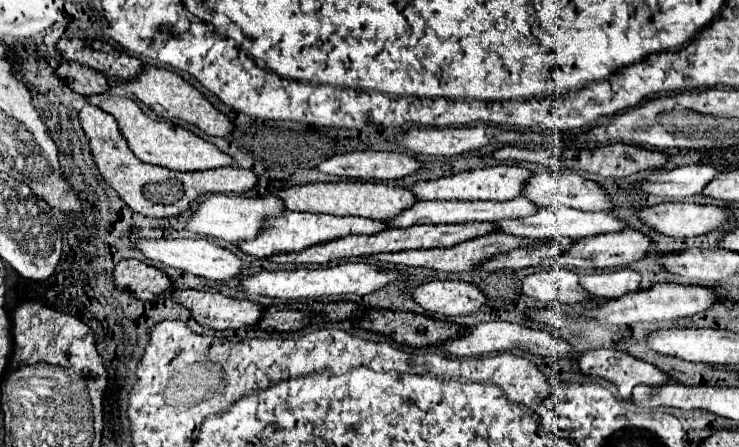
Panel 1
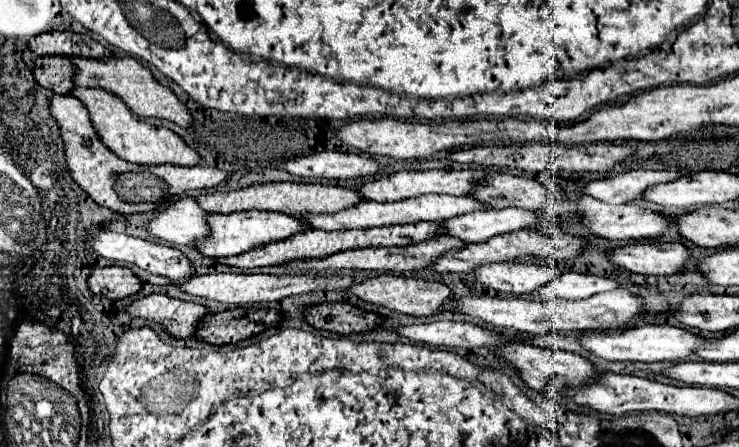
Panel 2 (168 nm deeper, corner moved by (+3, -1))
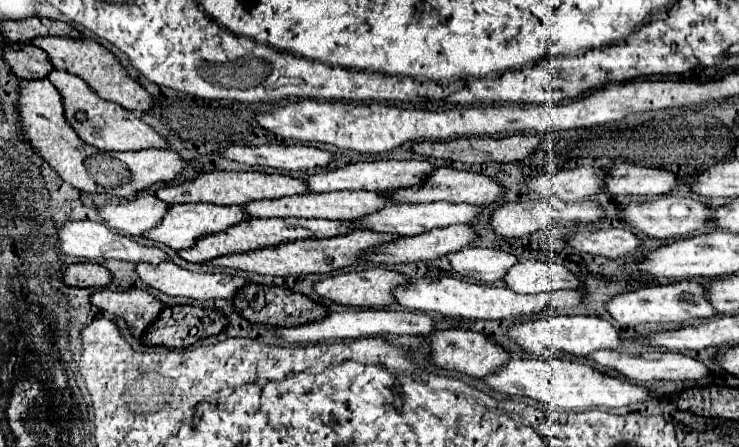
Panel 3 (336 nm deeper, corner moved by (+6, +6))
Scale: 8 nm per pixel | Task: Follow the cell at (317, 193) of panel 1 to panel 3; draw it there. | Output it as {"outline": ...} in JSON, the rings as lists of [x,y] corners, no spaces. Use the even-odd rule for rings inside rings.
{"outline":[[[209,171],[197,175],[193,181],[183,181],[177,185],[161,187],[155,197],[175,205],[175,203],[213,203],[213,205],[245,205],[257,199],[277,199],[293,193],[305,193],[307,187],[301,179],[289,175],[269,175],[269,173],[227,173],[227,171]]]}

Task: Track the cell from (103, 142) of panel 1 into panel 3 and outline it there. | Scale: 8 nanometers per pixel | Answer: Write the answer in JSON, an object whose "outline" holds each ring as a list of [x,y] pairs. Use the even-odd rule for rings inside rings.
{"outline":[[[47,79],[21,81],[19,85],[19,125],[23,139],[57,171],[57,175],[85,193],[105,193],[115,197],[133,197],[155,183],[173,181],[185,167],[185,161],[171,149],[141,149],[141,151],[99,151],[83,145],[71,125],[63,117],[59,91]]]}

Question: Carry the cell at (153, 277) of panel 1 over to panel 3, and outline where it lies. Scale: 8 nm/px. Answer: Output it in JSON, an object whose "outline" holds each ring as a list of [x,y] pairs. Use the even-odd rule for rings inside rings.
{"outline":[[[75,263],[63,269],[63,283],[71,287],[105,287],[111,283],[111,273],[103,265]]]}

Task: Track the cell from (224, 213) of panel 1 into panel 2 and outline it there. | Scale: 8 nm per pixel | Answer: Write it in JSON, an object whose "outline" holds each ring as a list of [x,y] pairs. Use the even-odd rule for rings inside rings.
{"outline":[[[180,198],[148,224],[148,232],[168,244],[194,244],[210,236],[206,212],[196,198]]]}

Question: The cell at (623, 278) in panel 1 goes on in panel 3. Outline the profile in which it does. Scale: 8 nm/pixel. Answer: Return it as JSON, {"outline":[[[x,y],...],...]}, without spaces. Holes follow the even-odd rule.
{"outline":[[[519,261],[503,277],[503,283],[515,293],[549,293],[559,289],[579,289],[581,281],[563,265],[547,261]]]}

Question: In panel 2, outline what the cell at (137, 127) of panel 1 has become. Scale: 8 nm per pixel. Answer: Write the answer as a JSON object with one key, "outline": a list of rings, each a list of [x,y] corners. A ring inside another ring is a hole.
{"outline":[[[74,88],[72,94],[84,102],[98,136],[120,158],[124,158],[128,162],[138,162],[138,164],[174,164],[174,166],[202,164],[202,156],[194,148],[190,148],[176,132],[172,132],[168,128],[150,126],[144,120],[136,118],[130,112],[130,108],[122,102],[122,98],[118,98],[116,94],[110,94],[110,92],[98,90],[98,88],[94,88],[94,90]]]}

